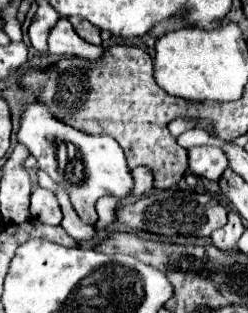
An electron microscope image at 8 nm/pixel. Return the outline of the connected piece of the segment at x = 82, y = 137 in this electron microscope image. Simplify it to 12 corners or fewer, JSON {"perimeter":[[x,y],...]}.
{"perimeter":[[25,104],[19,142],[85,224],[99,198],[133,194],[117,140]]}

